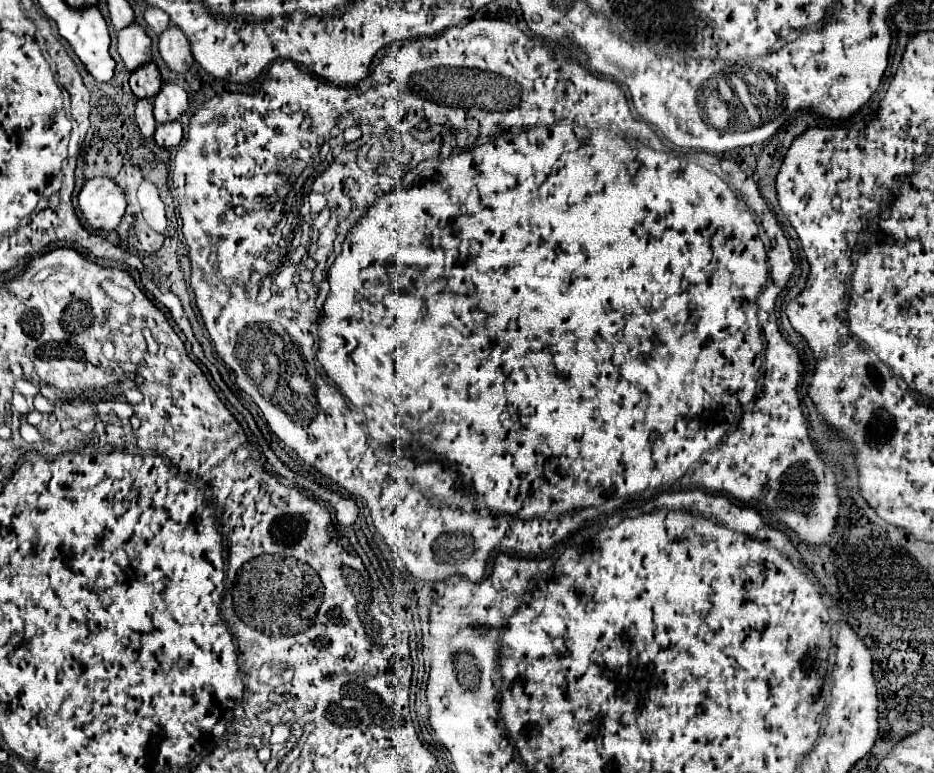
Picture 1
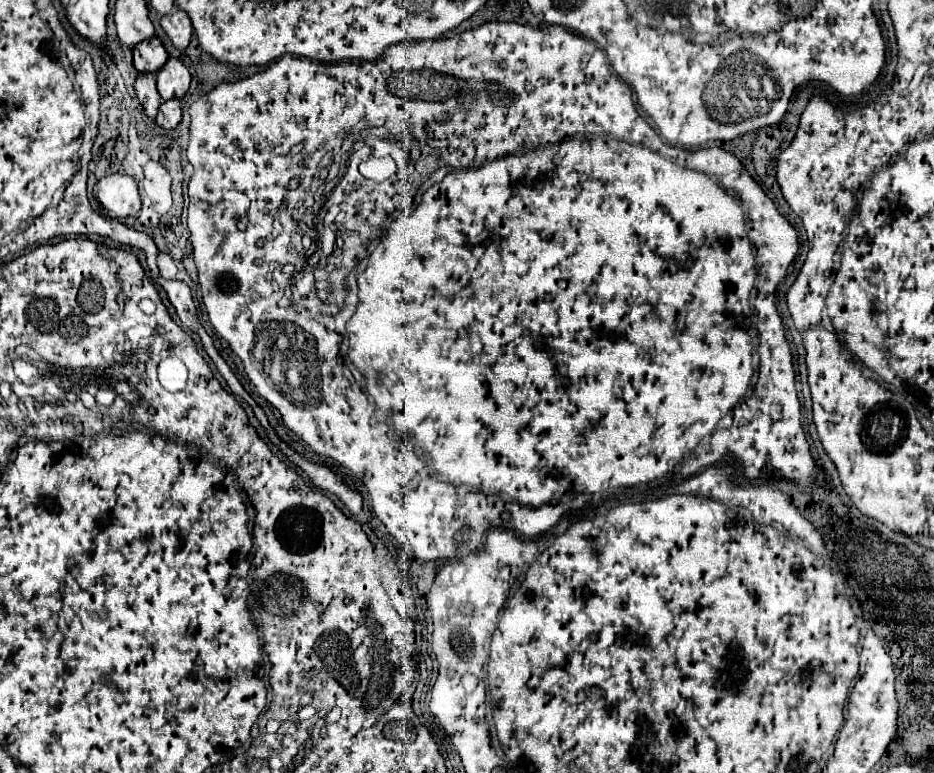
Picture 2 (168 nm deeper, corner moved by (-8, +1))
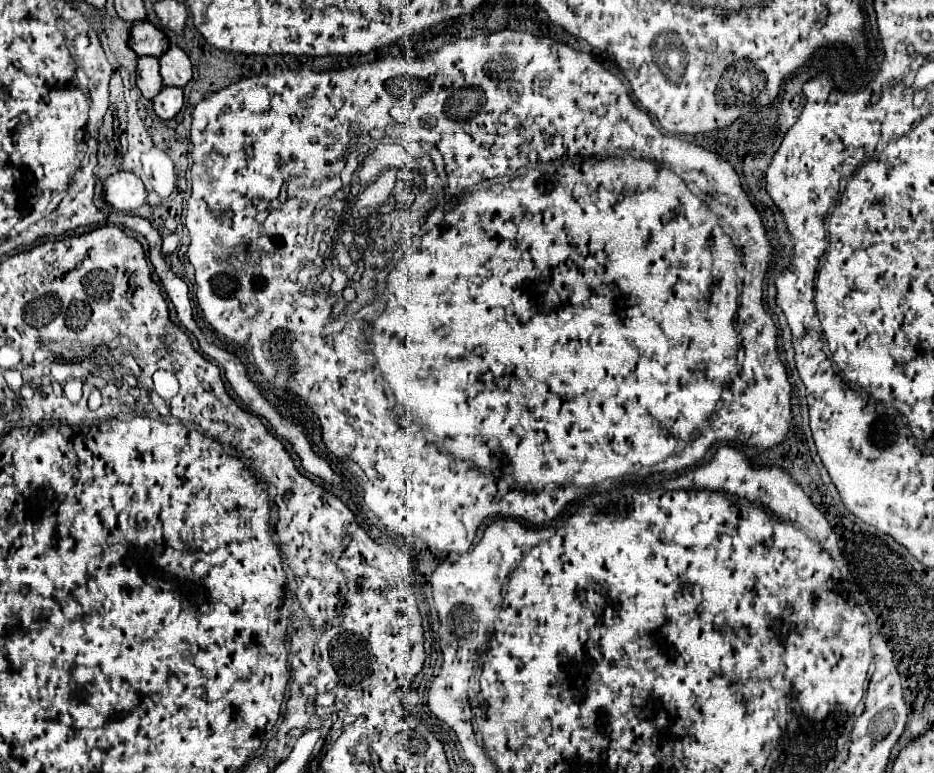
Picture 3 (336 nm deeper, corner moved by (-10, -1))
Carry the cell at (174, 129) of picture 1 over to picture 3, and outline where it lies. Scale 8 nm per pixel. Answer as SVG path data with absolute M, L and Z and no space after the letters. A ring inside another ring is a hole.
M161 88L161 92L151 102L159 118L171 120L183 106L183 90L181 88Z

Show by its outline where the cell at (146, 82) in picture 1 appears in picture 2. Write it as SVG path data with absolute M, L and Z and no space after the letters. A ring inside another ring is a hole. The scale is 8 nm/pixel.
M151 38L149 42L141 42L139 46L135 46L133 60L139 74L157 74L169 60L169 54L165 52L159 38Z

